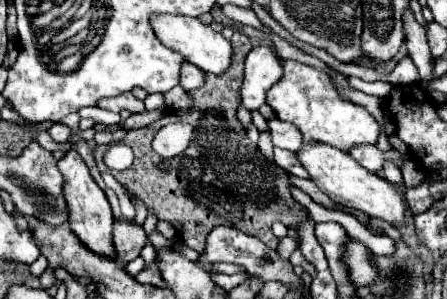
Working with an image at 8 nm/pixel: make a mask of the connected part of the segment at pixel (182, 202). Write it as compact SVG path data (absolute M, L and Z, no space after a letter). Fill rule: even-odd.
M235 33L231 45L233 61L229 69L221 75L205 73L205 85L189 91L193 105L203 105L203 121L195 127L187 151L169 159L169 169L163 171L159 165L165 163L165 159L151 147L153 125L131 129L121 143L127 143L133 149L135 161L125 171L111 171L113 177L127 187L133 199L141 201L159 221L169 221L177 231L177 239L197 253L203 251L205 237L215 225L233 225L259 237L269 249L277 249L277 237L271 233L271 223L281 221L289 227L307 213L307 209L291 197L291 181L285 177L285 171L269 165L261 151L251 145L237 119L237 89L243 77L243 61L251 51L251 41L243 33Z

